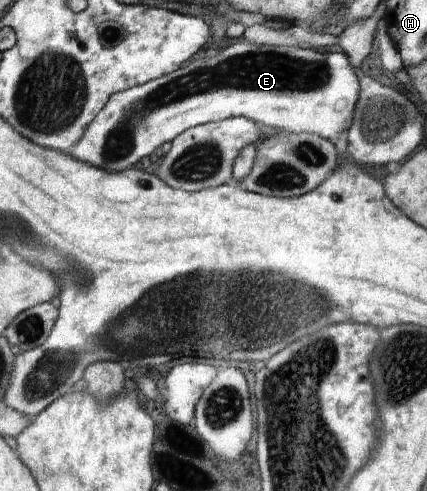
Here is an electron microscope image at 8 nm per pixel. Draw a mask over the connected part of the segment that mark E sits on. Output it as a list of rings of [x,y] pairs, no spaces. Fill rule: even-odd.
[[[241,39],[220,49],[214,56],[194,58],[190,64],[184,63],[166,76],[113,94],[98,116],[88,124],[84,136],[70,150],[70,155],[108,172],[123,172],[152,154],[158,146],[172,142],[185,130],[233,117],[243,117],[292,133],[315,133],[335,141],[341,132],[349,129],[358,98],[359,76],[354,74],[344,52],[320,54],[306,46],[258,45]]]

